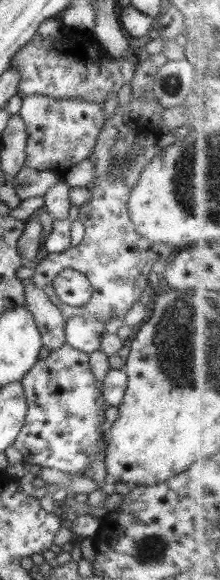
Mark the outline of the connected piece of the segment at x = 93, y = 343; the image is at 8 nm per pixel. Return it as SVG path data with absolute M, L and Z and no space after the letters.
M93 314L86 317L72 317L64 324L64 342L74 348L90 354L94 350L99 350L100 334L104 332L104 321L100 321Z

